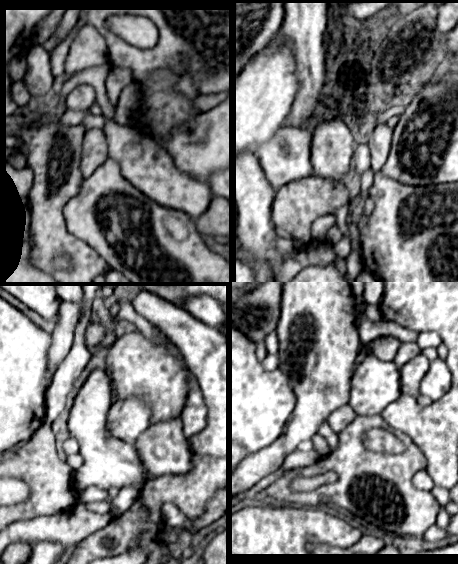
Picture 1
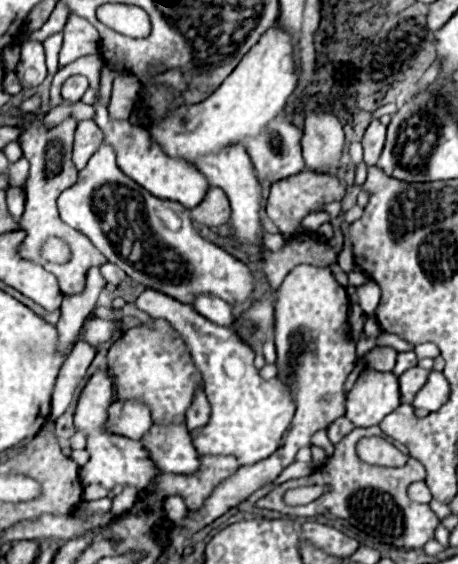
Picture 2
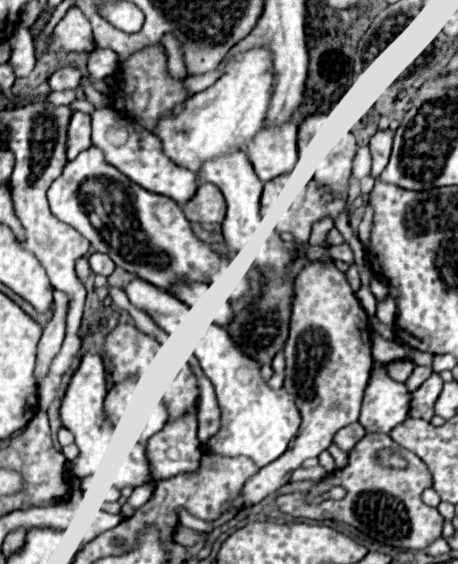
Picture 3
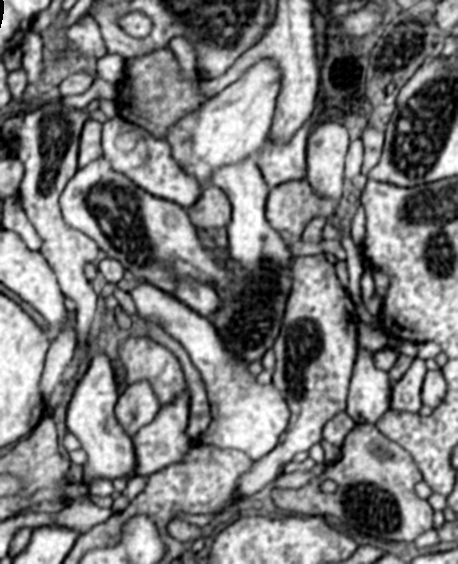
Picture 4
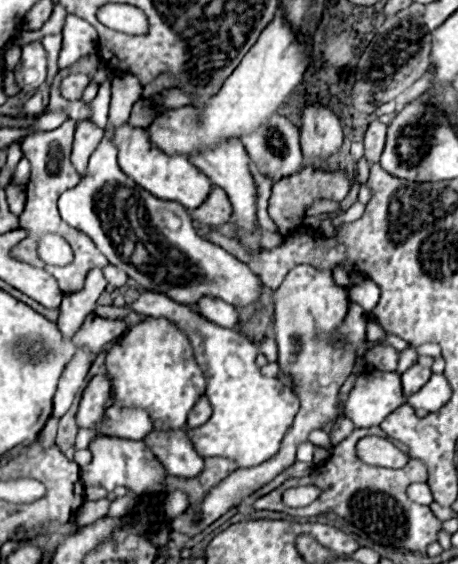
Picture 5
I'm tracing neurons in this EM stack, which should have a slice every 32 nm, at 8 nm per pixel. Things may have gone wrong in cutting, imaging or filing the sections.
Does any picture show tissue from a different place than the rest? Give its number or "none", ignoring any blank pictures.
none

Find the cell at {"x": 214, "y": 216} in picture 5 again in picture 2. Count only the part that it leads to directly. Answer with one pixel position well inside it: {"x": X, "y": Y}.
{"x": 215, "y": 211}

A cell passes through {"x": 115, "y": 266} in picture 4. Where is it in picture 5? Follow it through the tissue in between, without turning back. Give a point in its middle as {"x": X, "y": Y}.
{"x": 116, "y": 277}

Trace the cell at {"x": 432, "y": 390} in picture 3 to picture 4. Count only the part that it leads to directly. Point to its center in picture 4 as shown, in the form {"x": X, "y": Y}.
{"x": 406, "y": 395}

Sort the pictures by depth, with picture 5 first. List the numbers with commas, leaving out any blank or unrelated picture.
5, 2, 1, 3, 4

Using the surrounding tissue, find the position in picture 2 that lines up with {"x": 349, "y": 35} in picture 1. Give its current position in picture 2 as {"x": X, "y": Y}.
{"x": 342, "y": 32}

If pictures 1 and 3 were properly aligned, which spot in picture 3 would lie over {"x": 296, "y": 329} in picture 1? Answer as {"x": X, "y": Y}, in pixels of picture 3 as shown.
{"x": 304, "y": 347}

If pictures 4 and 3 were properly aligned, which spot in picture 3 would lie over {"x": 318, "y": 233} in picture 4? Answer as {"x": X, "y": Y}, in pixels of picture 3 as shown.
{"x": 325, "y": 238}

